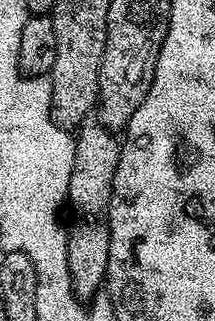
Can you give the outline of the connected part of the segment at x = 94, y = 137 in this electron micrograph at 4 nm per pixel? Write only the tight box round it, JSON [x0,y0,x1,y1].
[66,118,120,302]

